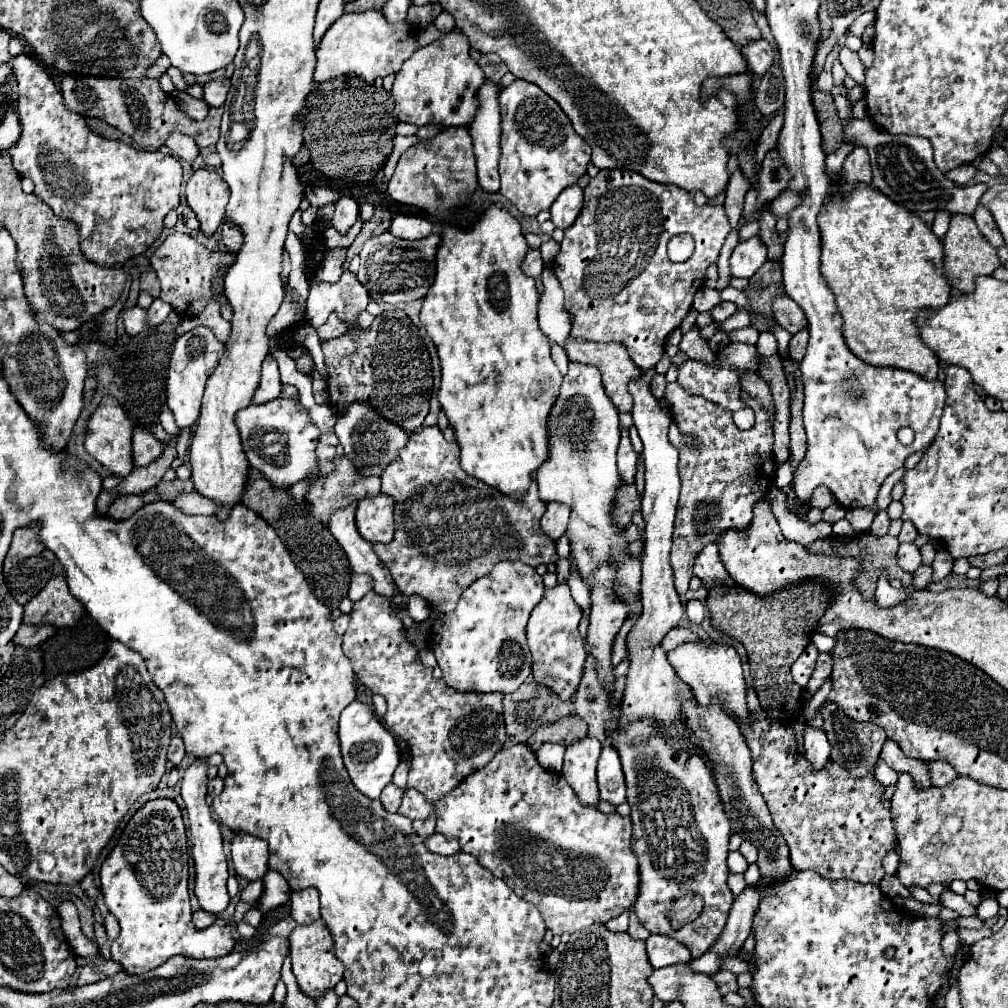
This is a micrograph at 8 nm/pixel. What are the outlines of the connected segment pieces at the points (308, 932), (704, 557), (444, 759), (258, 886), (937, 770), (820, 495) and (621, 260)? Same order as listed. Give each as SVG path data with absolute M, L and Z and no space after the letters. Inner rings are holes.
M316 920L310 926L296 926L292 930L292 934L290 934L292 972L296 976L300 992L306 994L306 996L310 996L310 998L324 996L328 990L332 990L342 980L344 966L334 956L334 950L332 950L334 944L332 944L332 938L330 938L328 932L330 930L326 930L326 924L322 920Z
M710 544L706 546L706 550L702 550L702 554L694 564L694 574L702 580L706 590L712 590L714 586L730 586L730 588L736 586L736 582L730 578L724 564L720 562L716 544Z
M368 592L364 600L354 602L350 612L350 624L344 634L344 654L350 658L358 680L368 686L374 694L380 694L388 702L384 724L390 732L410 744L412 768L408 774L408 788L418 790L428 802L442 798L454 786L458 786L468 774L486 766L494 754L506 742L504 718L502 718L502 696L500 694L458 694L444 680L432 678L432 670L422 666L416 648L406 640L400 618L392 612L390 598Z
M256 880L256 882L250 882L242 892L240 892L240 898L248 904L256 904L258 898L262 894L262 880Z
M928 762L934 786L946 786L958 778L958 772L948 762Z
M818 488L818 490L814 490L814 494L812 494L812 500L810 500L810 506L812 508L828 508L828 506L832 506L836 500L834 500L834 496L830 494L830 490L824 490L824 488Z
M600 170L598 178L592 178L584 188L584 208L576 222L564 230L564 240L554 260L566 310L574 316L570 334L596 342L620 342L626 346L636 368L654 368L664 354L666 336L680 328L692 308L694 294L704 286L706 268L718 260L728 232L730 224L726 222L722 206L696 206L690 192L678 190L678 186L650 182L632 170ZM682 232L694 238L696 250L690 260L676 264L668 260L666 244Z

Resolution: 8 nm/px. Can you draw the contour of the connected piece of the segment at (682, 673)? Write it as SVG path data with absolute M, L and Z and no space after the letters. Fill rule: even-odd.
M686 642L668 652L668 660L672 668L676 670L678 678L686 682L696 700L702 706L708 706L712 698L718 698L722 708L736 716L736 718L748 718L746 710L746 682L742 676L742 666L736 650L732 646L720 646L720 644L708 644L708 642Z

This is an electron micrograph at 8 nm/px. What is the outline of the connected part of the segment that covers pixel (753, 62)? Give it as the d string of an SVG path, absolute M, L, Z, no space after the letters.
M758 40L758 42L748 42L744 48L742 48L742 54L744 58L748 60L748 68L754 76L764 76L770 66L774 64L774 58L776 58L776 50L770 46L770 42L766 40Z

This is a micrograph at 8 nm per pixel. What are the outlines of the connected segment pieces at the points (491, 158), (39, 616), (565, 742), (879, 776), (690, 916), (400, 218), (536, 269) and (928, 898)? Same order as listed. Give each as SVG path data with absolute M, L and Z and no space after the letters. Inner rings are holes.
M488 82L478 92L478 114L470 126L474 154L478 164L478 184L484 192L496 194L500 190L498 160L500 160L500 114L498 114L498 88Z
M58 574L24 606L24 624L54 622L54 626L76 626L84 614L84 606L70 594L66 578Z
M566 716L550 726L542 726L538 728L530 742L528 742L528 748L534 752L540 744L544 742L556 742L556 744L562 744L562 746L570 746L582 738L586 738L586 724L578 718L578 716Z
M880 758L880 760L878 760L878 766L876 766L876 780L878 780L884 788L896 786L898 774L894 774L894 770L890 770L890 766L886 766L886 764L882 762L882 758Z
M688 892L674 900L672 908L668 910L668 920L674 930L682 928L682 924L696 920L702 914L702 898L696 892Z
M404 214L394 216L392 226L390 226L390 232L396 238L404 238L404 240L426 238L432 234L432 230L434 230L434 226L430 220L420 218L420 216L404 216Z
M530 248L522 260L522 272L526 276L532 276L532 278L538 278L542 274L542 256L540 256L540 250L538 248Z
M912 887L909 888L909 891L911 892L912 897L920 902L924 902L928 904L940 904L940 900L928 894L928 891L926 889L920 887Z

